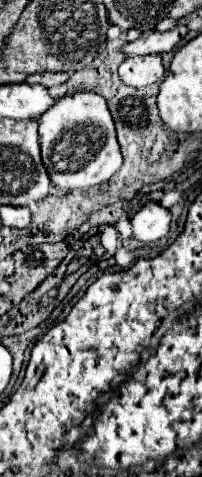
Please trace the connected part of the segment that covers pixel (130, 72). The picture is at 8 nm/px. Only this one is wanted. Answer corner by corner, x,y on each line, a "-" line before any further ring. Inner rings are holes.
148,54
148,56
130,56
126,58
120,68
120,78
124,84
134,88
144,88
148,84
164,80
164,66
160,54

